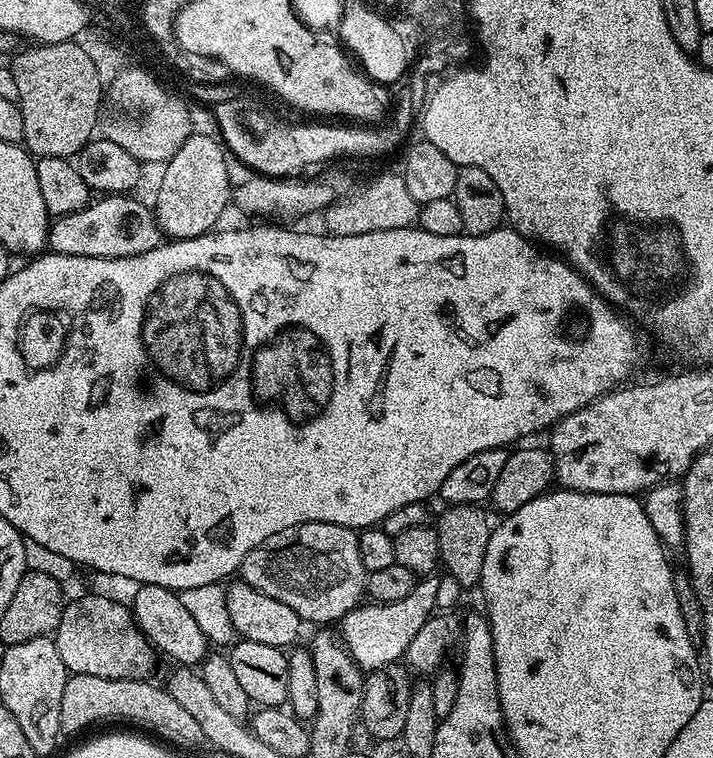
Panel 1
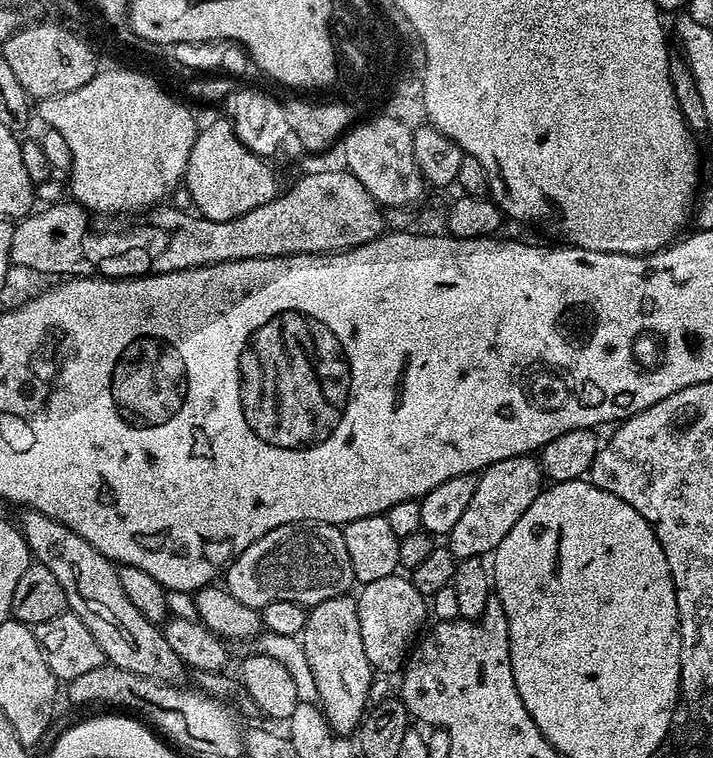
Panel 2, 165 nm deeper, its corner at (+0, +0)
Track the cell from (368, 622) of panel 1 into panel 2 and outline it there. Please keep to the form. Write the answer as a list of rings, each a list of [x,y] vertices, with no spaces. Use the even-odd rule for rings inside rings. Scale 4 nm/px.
[[[535,455],[515,456],[502,462],[494,462],[479,473],[474,495],[462,513],[462,518],[454,525],[446,537],[446,547],[457,561],[468,560],[471,556],[480,556],[485,548],[488,554],[496,551],[496,547],[510,534],[514,522],[530,510],[534,498],[539,496],[546,477],[540,461]]]

